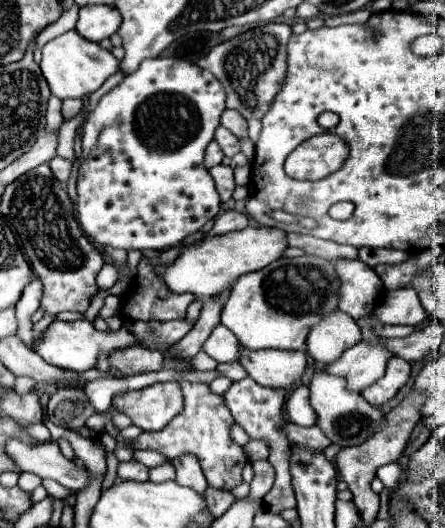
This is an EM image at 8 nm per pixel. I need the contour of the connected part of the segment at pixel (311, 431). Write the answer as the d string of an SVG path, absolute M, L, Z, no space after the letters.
M285 422L285 436L291 444L299 444L305 446L313 452L323 452L331 442L329 438L325 438L325 434L317 428L317 426L309 426L309 428L301 428L293 422Z

